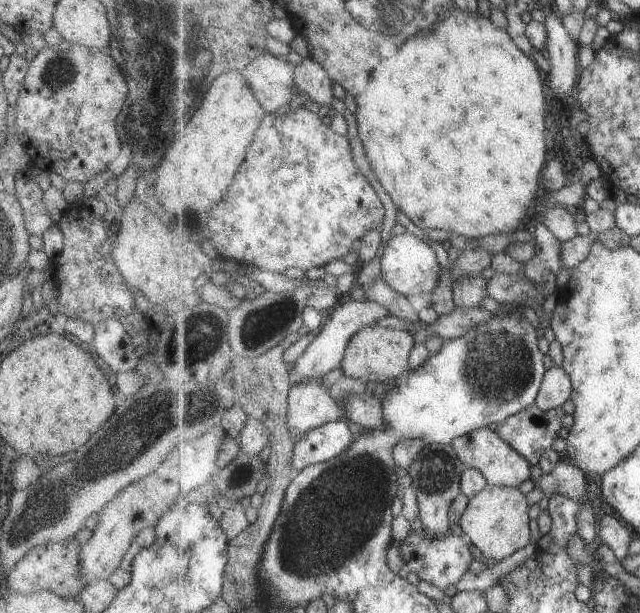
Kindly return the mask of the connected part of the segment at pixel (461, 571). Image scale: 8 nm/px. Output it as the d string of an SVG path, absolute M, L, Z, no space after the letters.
M425 528L419 533L411 530L409 535L400 541L400 549L406 570L412 571L421 580L427 581L441 590L446 590L451 585L457 585L461 578L468 574L475 561L468 543L461 536L453 534L441 537L441 539L432 539Z

